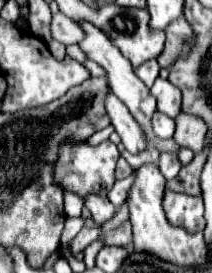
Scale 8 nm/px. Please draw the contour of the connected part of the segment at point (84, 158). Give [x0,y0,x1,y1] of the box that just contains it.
[55,142,119,196]

